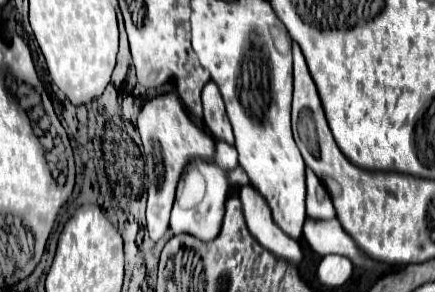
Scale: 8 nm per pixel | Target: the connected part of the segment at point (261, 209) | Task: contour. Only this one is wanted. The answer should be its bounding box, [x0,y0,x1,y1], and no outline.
[240,186,302,264]

